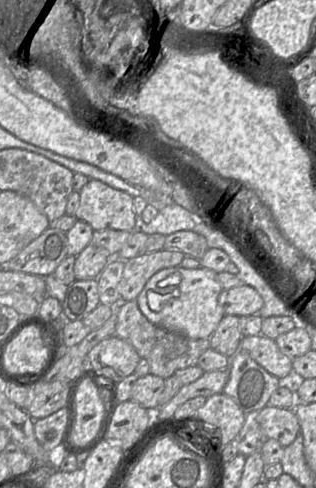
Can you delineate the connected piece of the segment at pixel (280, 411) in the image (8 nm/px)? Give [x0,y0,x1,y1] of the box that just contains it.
[258,406,300,446]

